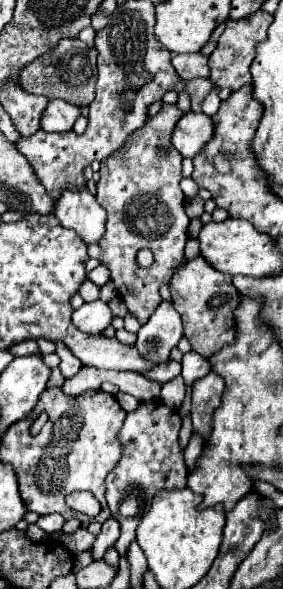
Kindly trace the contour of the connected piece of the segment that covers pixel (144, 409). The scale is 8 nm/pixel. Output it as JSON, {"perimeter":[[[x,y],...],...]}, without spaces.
{"perimeter":[[[142,401],[134,411],[130,411],[124,419],[124,425],[118,433],[118,441],[122,445],[122,457],[116,467],[106,477],[106,499],[112,511],[112,517],[120,523],[122,535],[116,541],[116,551],[126,555],[130,543],[136,539],[136,527],[140,517],[122,517],[118,513],[118,505],[122,499],[132,493],[158,493],[158,491],[172,491],[186,487],[188,467],[184,463],[184,447],[178,441],[180,433],[180,415],[174,409],[168,409],[162,401]]]}

